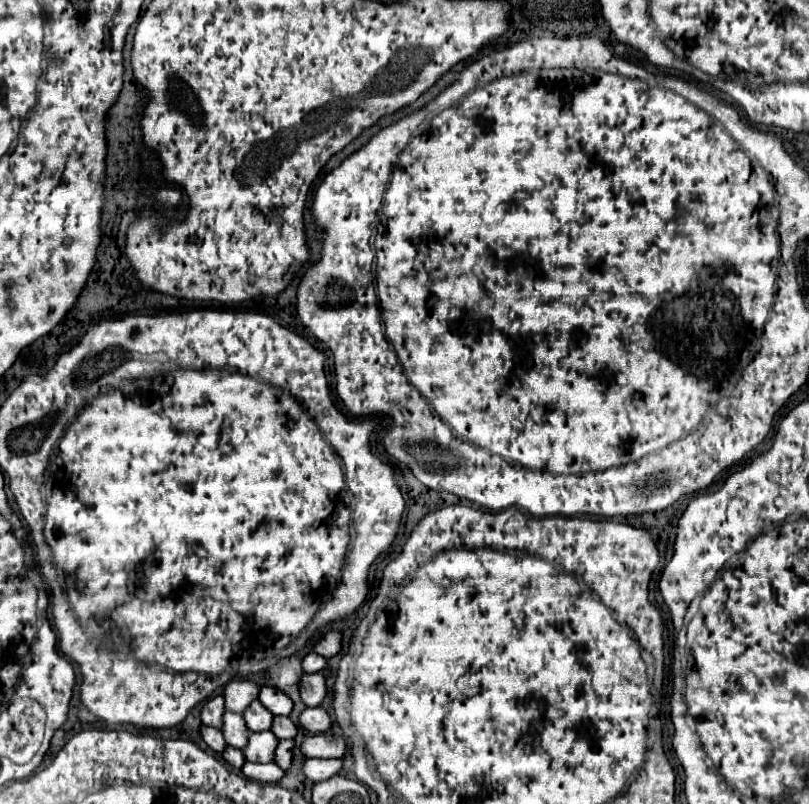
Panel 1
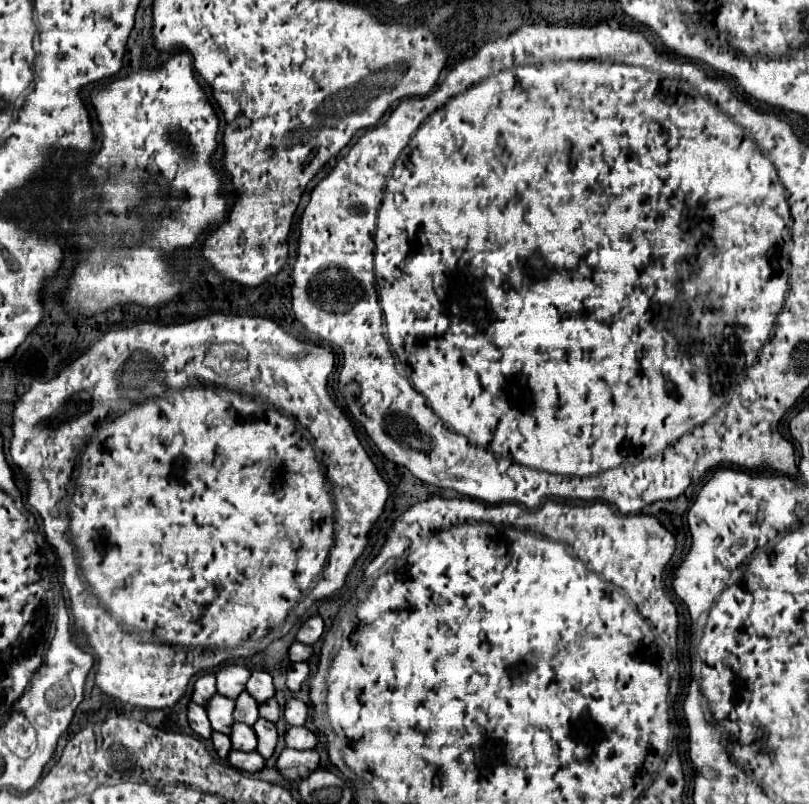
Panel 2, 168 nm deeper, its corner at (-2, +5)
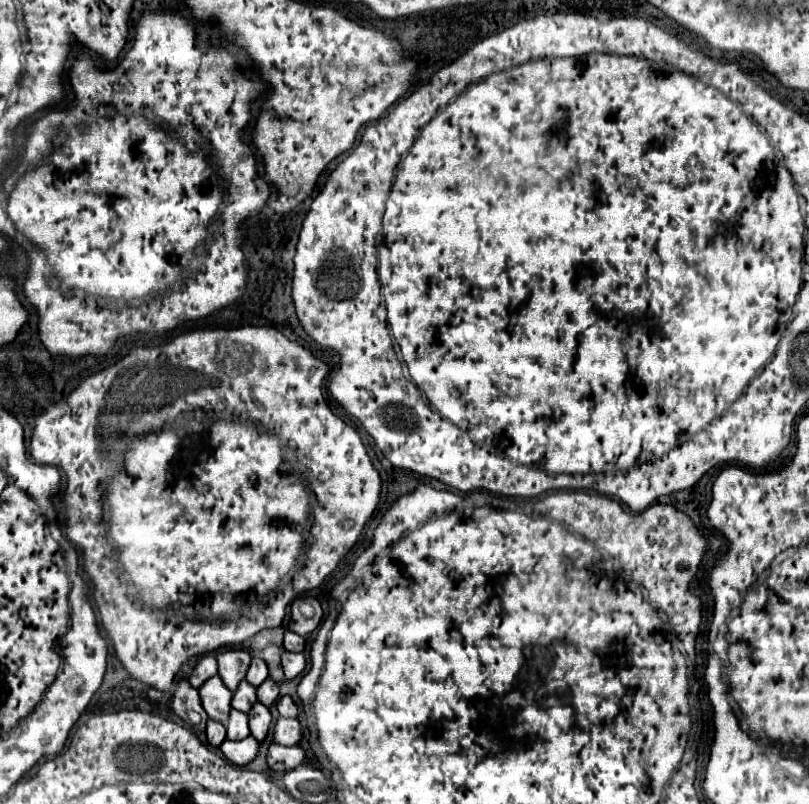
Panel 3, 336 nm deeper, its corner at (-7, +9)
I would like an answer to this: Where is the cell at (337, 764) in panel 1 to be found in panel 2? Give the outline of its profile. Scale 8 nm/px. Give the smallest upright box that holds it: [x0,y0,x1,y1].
[277,748,319,780]

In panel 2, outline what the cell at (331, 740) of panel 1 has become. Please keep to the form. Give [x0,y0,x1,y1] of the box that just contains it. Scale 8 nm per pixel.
[285,726,317,750]

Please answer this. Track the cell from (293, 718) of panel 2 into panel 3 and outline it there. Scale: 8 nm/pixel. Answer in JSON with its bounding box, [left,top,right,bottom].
[278,696,298,718]

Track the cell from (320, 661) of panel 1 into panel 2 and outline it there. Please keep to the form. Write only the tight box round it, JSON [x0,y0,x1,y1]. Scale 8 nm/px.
[289,642,311,662]

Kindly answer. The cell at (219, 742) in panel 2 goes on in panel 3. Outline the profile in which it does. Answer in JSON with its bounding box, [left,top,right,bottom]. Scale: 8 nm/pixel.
[206,720,226,746]

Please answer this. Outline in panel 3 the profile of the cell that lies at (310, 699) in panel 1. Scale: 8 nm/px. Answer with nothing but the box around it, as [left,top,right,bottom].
[282,652,306,680]

